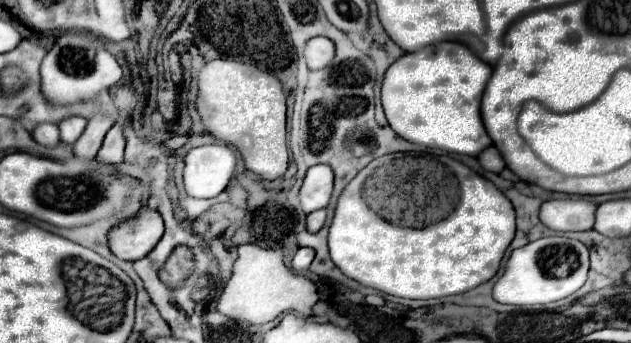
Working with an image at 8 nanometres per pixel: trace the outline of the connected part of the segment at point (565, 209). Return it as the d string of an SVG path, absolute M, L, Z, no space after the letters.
M550 199L542 203L538 219L554 231L588 231L594 225L596 205L586 199Z

